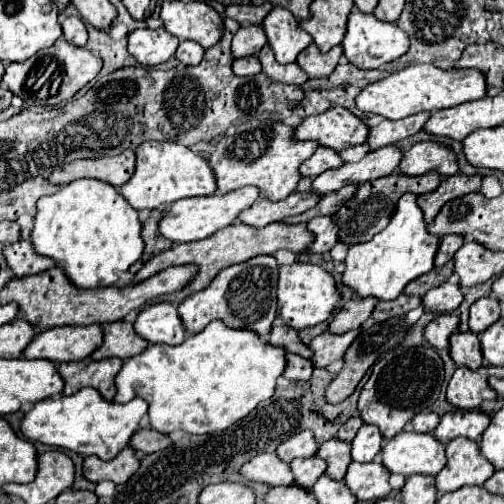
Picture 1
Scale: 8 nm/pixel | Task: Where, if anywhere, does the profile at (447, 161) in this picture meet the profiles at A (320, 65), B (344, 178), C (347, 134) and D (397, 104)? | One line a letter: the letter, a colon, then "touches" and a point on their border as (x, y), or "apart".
A: apart
B: touches (400, 160)
C: apart
D: apart

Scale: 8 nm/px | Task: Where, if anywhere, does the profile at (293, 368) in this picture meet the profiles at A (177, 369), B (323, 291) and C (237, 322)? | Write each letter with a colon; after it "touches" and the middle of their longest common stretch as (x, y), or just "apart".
A: touches (286, 363)
B: apart
C: apart

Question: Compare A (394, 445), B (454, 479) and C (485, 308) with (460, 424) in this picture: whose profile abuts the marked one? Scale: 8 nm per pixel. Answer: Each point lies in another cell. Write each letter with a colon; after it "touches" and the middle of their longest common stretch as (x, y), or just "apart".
A: touches (437, 440)
B: touches (463, 437)
C: apart

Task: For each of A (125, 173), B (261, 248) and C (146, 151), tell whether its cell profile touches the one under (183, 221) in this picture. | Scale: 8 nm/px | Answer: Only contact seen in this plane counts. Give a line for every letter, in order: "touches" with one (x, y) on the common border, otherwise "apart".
A: apart
B: touches (207, 236)
C: touches (189, 196)

